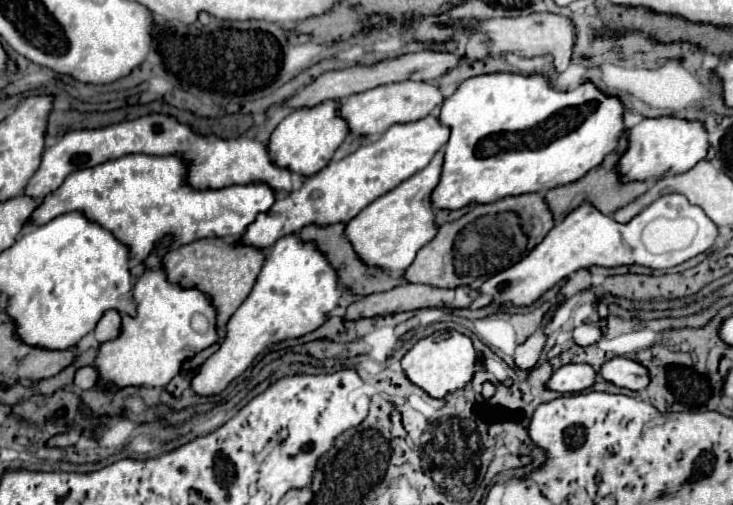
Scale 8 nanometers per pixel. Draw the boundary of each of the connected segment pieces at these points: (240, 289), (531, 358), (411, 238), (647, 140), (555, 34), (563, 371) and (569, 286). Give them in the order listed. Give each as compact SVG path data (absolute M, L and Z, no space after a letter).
M202 238L194 240L190 244L178 246L174 250L168 250L162 256L162 268L166 270L166 280L172 284L178 284L182 288L198 288L202 294L206 294L212 300L212 306L216 308L216 330L222 338L224 326L228 318L234 314L234 310L246 300L250 294L256 276L260 274L264 264L264 252L252 246L232 246L230 242L222 238Z
M540 328L540 336L530 336L524 344L520 344L514 352L514 360L516 360L516 366L520 370L530 370L534 368L534 364L538 362L538 356L544 348L544 342L546 342L546 334L544 334L544 328Z
M440 150L434 154L434 158L424 170L404 180L400 186L386 192L382 198L376 198L358 216L346 222L346 238L354 242L354 250L358 250L358 258L362 258L366 266L382 266L386 274L400 276L412 264L416 252L436 236L430 194L440 180L442 160L444 152Z
M644 118L626 134L626 154L622 154L622 178L656 182L666 174L682 174L704 160L708 148L708 134L700 122L688 122L680 118Z
M531 13L518 17L499 17L482 20L480 32L466 36L466 58L470 62L482 60L486 56L500 56L502 52L524 52L524 54L552 54L558 58L558 72L566 70L570 64L574 44L572 22L564 16L550 13Z
M566 364L556 370L548 382L556 392L582 392L596 382L596 370L590 364Z
M578 270L568 278L562 292L564 292L566 298L572 298L572 296L576 296L576 294L588 290L588 288L590 288L590 272L588 270Z

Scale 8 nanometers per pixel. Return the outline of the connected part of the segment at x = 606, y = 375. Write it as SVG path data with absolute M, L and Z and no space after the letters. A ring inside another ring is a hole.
M612 358L600 368L600 376L620 388L628 390L644 390L650 382L650 374L646 366L630 358Z

